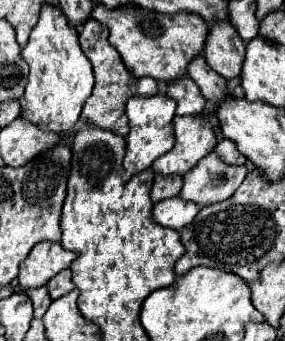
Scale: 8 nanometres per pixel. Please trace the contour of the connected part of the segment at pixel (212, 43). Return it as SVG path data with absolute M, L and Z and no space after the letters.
M209 21L209 35L203 49L209 67L225 79L233 79L239 75L243 55L245 43L239 39L235 27L227 21Z

